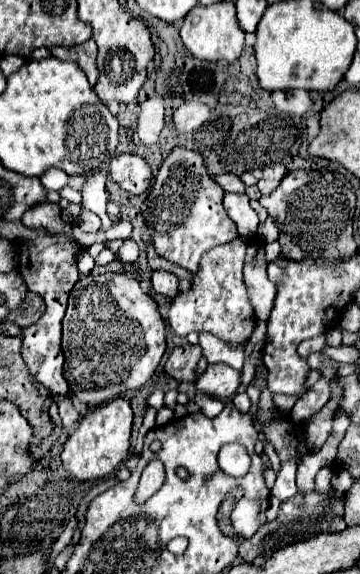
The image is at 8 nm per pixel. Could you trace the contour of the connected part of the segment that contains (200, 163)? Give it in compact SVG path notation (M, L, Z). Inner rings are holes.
M174 149L164 159L146 199L148 209L144 211L144 217L152 233L156 253L194 273L202 253L234 241L238 237L236 223L224 211L222 197L222 187L216 185L206 173L204 157L190 149Z

